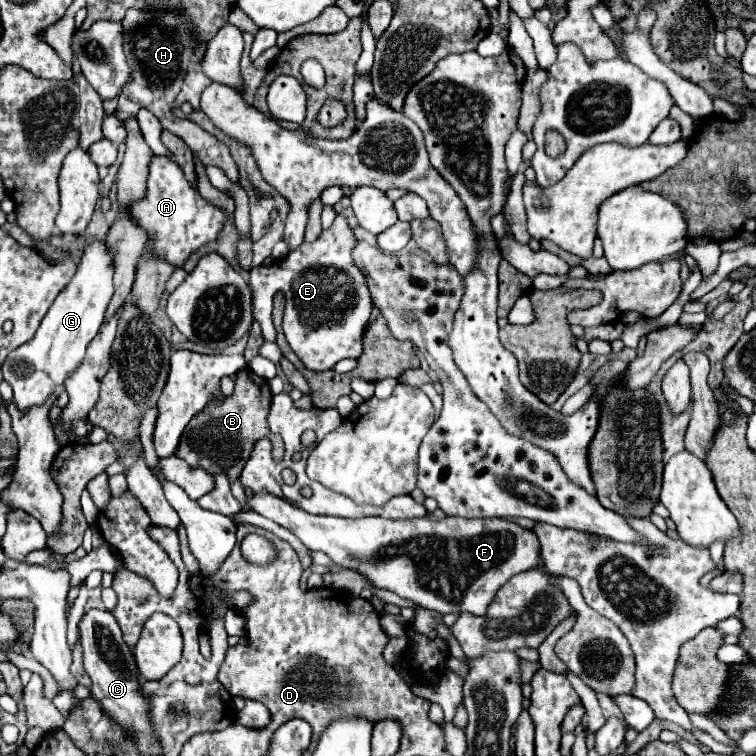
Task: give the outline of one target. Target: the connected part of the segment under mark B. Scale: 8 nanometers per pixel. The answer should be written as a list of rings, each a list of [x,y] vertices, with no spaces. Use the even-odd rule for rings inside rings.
[[[244,366],[240,374],[236,374],[236,388],[232,396],[222,398],[220,402],[212,402],[208,410],[202,410],[192,418],[192,422],[186,426],[180,446],[176,450],[176,456],[184,458],[190,466],[208,470],[208,474],[226,474],[230,484],[238,480],[250,450],[256,440],[264,438],[268,434],[268,416],[270,410],[270,388],[264,378],[254,374],[250,366]]]

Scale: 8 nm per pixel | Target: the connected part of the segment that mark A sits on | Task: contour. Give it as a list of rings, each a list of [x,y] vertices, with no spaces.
[[[152,156],[148,170],[150,174],[144,198],[140,198],[140,202],[132,202],[132,206],[126,206],[126,212],[132,218],[132,222],[148,230],[148,240],[152,242],[152,256],[164,258],[172,266],[182,268],[194,250],[218,238],[228,220],[228,212],[220,206],[206,202],[198,194],[196,186],[192,186],[184,178],[176,162],[164,156]]]

